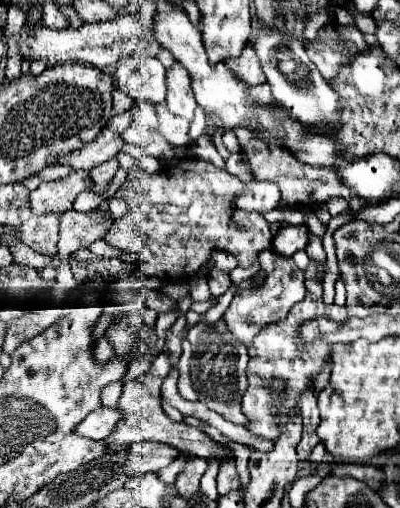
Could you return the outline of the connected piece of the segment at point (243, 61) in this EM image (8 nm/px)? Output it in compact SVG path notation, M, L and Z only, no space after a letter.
M251 42L245 44L245 48L243 48L243 52L241 52L239 58L229 58L227 64L229 64L229 68L233 72L237 72L237 76L245 78L245 82L249 82L251 86L265 82L265 74L261 70L261 62L259 62L259 58L257 58L255 48L253 48Z

